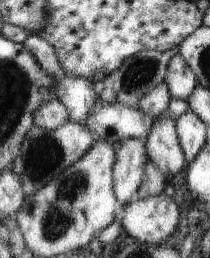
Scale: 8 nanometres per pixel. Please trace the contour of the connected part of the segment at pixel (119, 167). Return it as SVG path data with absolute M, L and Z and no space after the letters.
M134 137L122 139L115 146L111 177L113 193L119 204L132 200L142 180L147 152L142 142Z

